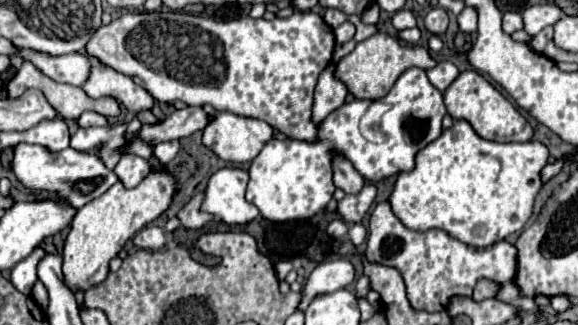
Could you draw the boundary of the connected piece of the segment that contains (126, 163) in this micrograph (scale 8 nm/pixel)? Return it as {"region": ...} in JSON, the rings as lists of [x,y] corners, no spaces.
{"region":[[[122,154],[120,162],[114,168],[116,176],[122,180],[126,188],[134,188],[136,184],[142,182],[142,178],[150,172],[150,164],[146,158],[136,156],[136,154]]]}

